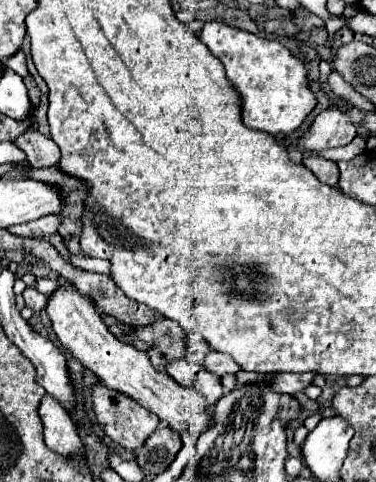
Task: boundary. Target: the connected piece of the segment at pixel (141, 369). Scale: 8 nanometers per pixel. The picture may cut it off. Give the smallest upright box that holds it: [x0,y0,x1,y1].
[46,282,212,438]

